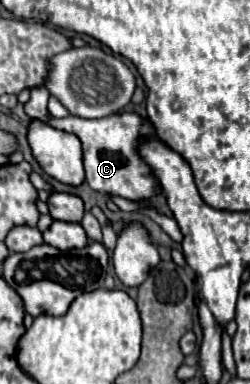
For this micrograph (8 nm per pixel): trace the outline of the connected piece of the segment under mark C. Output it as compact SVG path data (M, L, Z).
M34 89L30 101L24 105L24 111L28 117L44 121L48 125L54 125L62 131L72 133L82 141L82 151L84 151L84 169L86 169L86 181L94 191L102 191L108 195L118 195L130 201L140 201L148 199L156 193L158 183L154 175L150 173L150 167L138 157L136 145L144 137L150 137L150 129L146 123L134 115L134 113L122 113L122 115L110 115L102 119L82 119L68 115L66 119L54 119L50 117L46 109L48 101L48 91L46 89Z

